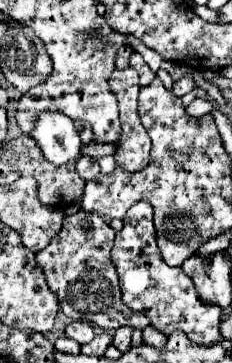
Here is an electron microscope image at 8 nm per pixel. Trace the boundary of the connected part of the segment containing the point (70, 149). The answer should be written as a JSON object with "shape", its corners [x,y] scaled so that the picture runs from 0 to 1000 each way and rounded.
{"shape":[[[172,317],[172,328],[155,333],[155,355],[138,361],[138,377],[190,416],[190,433],[241,460],[345,438],[353,388],[336,377],[336,361],[319,355],[319,339],[284,317]]]}

